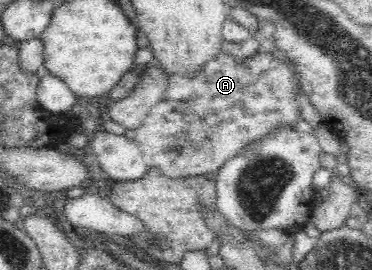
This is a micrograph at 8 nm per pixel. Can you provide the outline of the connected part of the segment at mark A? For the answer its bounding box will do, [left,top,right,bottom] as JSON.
[134,53,301,178]

